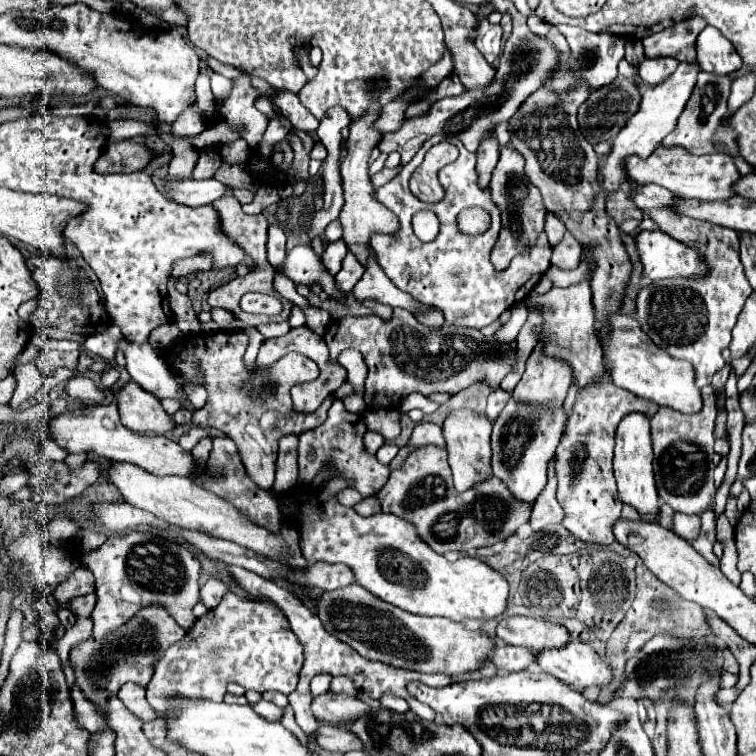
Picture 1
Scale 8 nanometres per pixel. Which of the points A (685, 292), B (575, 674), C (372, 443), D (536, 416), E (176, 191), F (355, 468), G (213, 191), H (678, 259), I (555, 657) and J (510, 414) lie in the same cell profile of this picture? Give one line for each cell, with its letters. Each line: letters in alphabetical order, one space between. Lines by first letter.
A
B I
C
D J
E G
F
H

